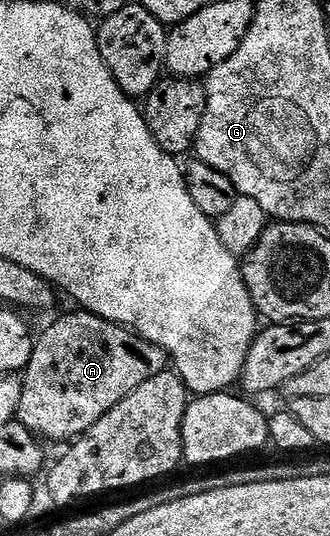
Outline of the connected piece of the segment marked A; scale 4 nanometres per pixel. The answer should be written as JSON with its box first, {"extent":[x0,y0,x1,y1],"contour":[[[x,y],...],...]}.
{"extent":[16,309,170,441],"contour":[[[83,309],[72,310],[76,311],[54,320],[41,335],[39,332],[38,338],[32,344],[32,356],[28,366],[22,372],[24,388],[16,419],[44,441],[79,439],[99,419],[106,417],[106,413],[110,413],[114,405],[130,397],[130,393],[134,393],[138,385],[150,381],[150,377],[165,374],[170,367],[168,354],[161,347],[146,341],[129,327],[111,323]]]}

